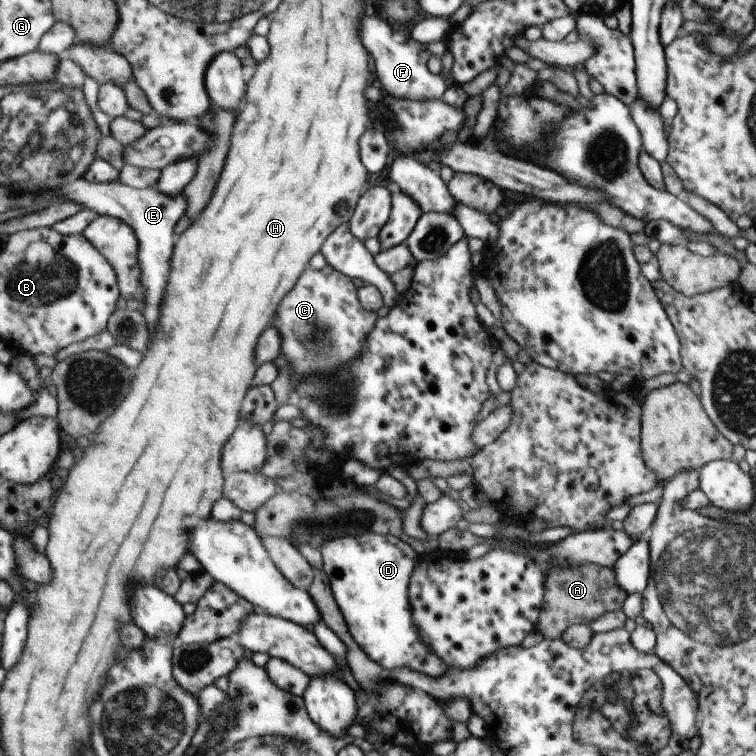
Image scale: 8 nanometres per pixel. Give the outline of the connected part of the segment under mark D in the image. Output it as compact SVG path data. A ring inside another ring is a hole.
M364 532L357 536L341 535L324 540L318 548L322 556L322 571L330 580L330 589L345 621L351 638L357 646L373 661L379 664L383 671L395 667L407 667L412 671L439 678L446 673L447 668L441 659L438 659L420 641L412 618L407 600L408 582L414 572L420 552L416 551L414 544L391 535L382 535L374 532Z

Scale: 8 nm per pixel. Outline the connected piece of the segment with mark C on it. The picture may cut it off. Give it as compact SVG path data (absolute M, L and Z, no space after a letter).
M329 265L321 270L307 270L307 274L303 274L303 282L299 282L299 286L295 286L295 290L291 290L291 294L287 294L287 298L283 298L283 310L279 310L277 330L279 330L281 342L283 342L281 350L287 356L287 358L283 358L283 362L279 362L279 366L289 365L293 374L297 374L295 377L298 379L297 381L319 373L326 375L327 371L338 367L341 363L349 364L358 357L359 351L362 349L362 342L374 328L376 320L375 313L368 311L358 301L357 290L347 275L341 274Z

